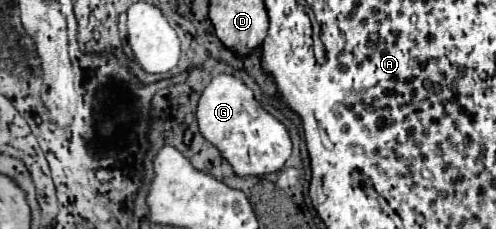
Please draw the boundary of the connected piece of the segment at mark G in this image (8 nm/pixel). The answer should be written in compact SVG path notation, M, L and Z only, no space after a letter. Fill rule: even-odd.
M219 74L209 82L199 98L197 122L201 134L221 150L239 176L277 172L283 168L293 150L293 142L285 124L273 114L265 112L261 102L255 98L255 92L233 74Z

